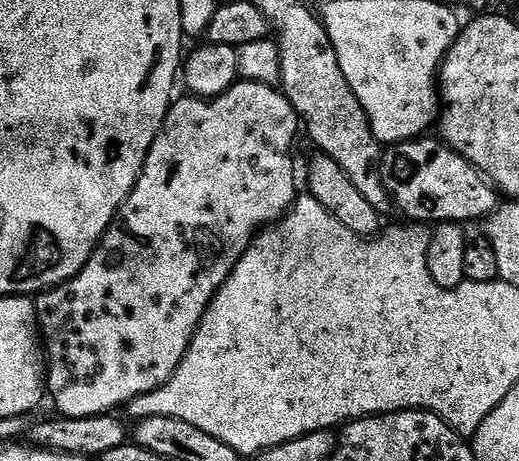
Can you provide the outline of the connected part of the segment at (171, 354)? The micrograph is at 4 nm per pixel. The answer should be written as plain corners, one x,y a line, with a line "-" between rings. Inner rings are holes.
237,81
230,90
216,99
187,98
177,98
173,102
166,121
146,157
144,172
138,177
134,189
116,214
115,221
108,227
108,232
101,237
90,261
86,261
82,270
68,283
35,296
36,322
40,324
42,347
46,352
46,391
50,396
50,403
52,399
53,405
60,410
57,412
63,418
107,415
161,387
178,369
182,357
186,357
186,349
206,309
212,306
212,298
219,293
221,285
227,281
230,273
234,273
238,261
242,261
252,240
261,231
279,223
285,214
291,211
292,204
298,198
296,179
292,176
292,159
288,154
292,151
296,130
299,132
302,124
296,118
296,110
290,105
283,90
261,83

